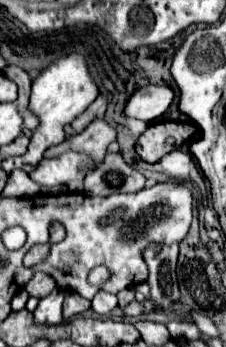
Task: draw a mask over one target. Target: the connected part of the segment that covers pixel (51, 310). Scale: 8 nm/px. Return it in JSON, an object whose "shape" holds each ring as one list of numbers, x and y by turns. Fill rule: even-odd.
{"shape":[[54,289,50,295,42,297,36,311,34,311,34,319,40,325,56,325,62,323,62,303,64,303,64,291,62,289]]}

